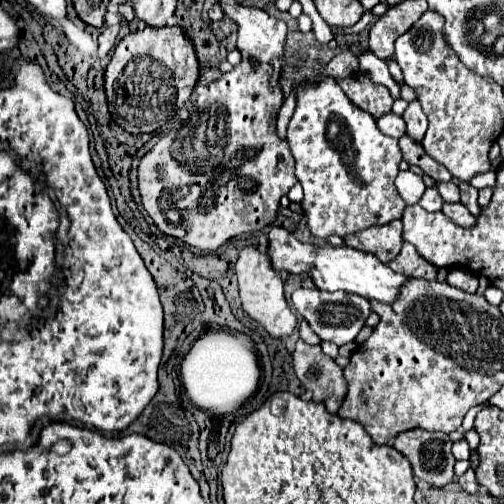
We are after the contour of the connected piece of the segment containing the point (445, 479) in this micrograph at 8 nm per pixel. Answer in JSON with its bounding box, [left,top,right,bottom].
[393,430,455,486]

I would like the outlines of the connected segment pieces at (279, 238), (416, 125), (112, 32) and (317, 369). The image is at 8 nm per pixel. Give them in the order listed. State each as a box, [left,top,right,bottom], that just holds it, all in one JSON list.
[[269,226,409,302],[403,100,427,140],[99,26,119,58],[293,340,347,414]]

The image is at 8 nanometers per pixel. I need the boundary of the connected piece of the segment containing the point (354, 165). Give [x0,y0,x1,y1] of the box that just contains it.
[287,76,407,238]

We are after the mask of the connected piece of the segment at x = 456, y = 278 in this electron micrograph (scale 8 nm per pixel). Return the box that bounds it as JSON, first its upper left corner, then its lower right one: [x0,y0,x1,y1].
[447,268,477,292]

